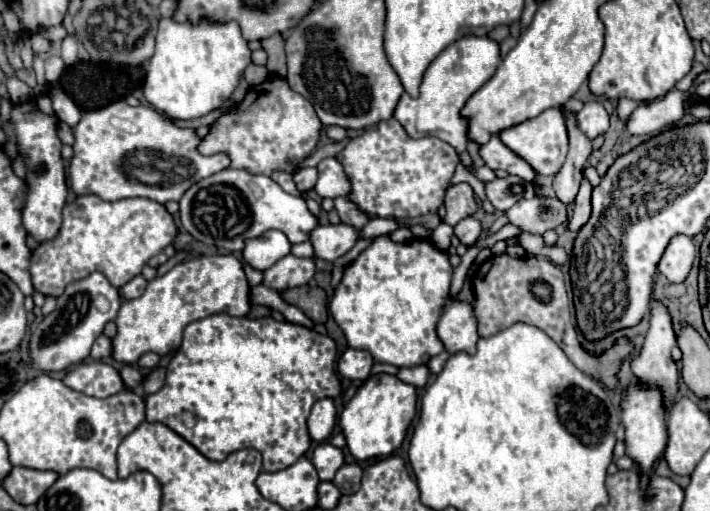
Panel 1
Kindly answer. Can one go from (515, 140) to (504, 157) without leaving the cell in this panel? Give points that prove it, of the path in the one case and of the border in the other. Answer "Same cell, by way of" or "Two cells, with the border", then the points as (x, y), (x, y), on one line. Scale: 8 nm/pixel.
Two cells, with the border (497, 134), (500, 140), (514, 154), (525, 160), (537, 175)

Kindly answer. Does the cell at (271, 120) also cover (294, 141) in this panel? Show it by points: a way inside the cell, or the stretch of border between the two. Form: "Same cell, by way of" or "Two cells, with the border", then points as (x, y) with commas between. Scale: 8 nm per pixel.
Same cell, by way of (276, 131)

